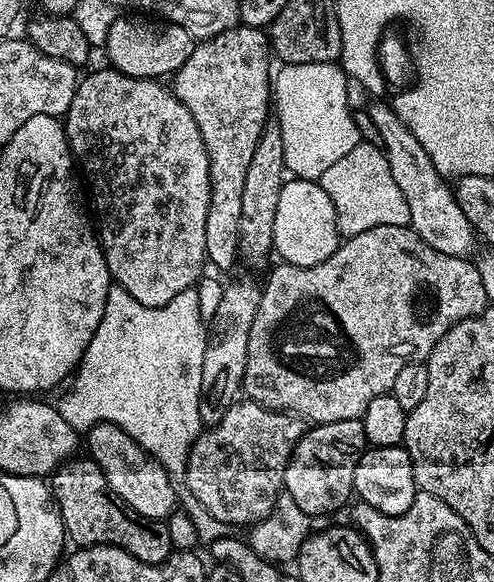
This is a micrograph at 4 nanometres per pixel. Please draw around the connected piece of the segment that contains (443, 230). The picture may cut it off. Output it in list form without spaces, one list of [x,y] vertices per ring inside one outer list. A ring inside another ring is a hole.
[[[373,101],[367,107],[371,121],[375,121],[375,129],[382,137],[382,148],[385,152],[387,164],[391,167],[391,174],[403,193],[403,200],[407,201],[410,221],[408,226],[413,228],[420,239],[427,241],[431,249],[448,255],[459,255],[462,257],[472,256],[473,239],[475,232],[473,226],[463,217],[463,209],[459,209],[454,190],[447,184],[446,176],[439,173],[439,169],[427,157],[427,149],[419,145],[415,133],[403,125],[403,121],[393,112],[392,106],[385,107],[381,101]]]

